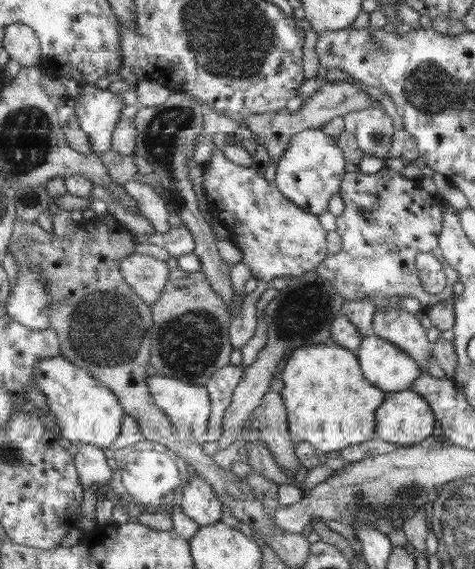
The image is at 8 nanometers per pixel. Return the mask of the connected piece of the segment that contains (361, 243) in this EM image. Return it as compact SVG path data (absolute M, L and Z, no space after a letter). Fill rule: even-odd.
M386 166L375 174L359 171L343 173L338 193L344 207L335 217L334 231L340 236L342 247L337 254L327 255L314 271L319 278L331 283L340 298L344 298L345 302L370 298L379 306L386 299L411 297L427 309L452 297L452 286L458 281L458 274L441 257L438 247L440 197L427 194L420 187L419 180L407 179ZM418 252L433 253L440 262L446 280L440 295L429 295L423 291L414 265Z

